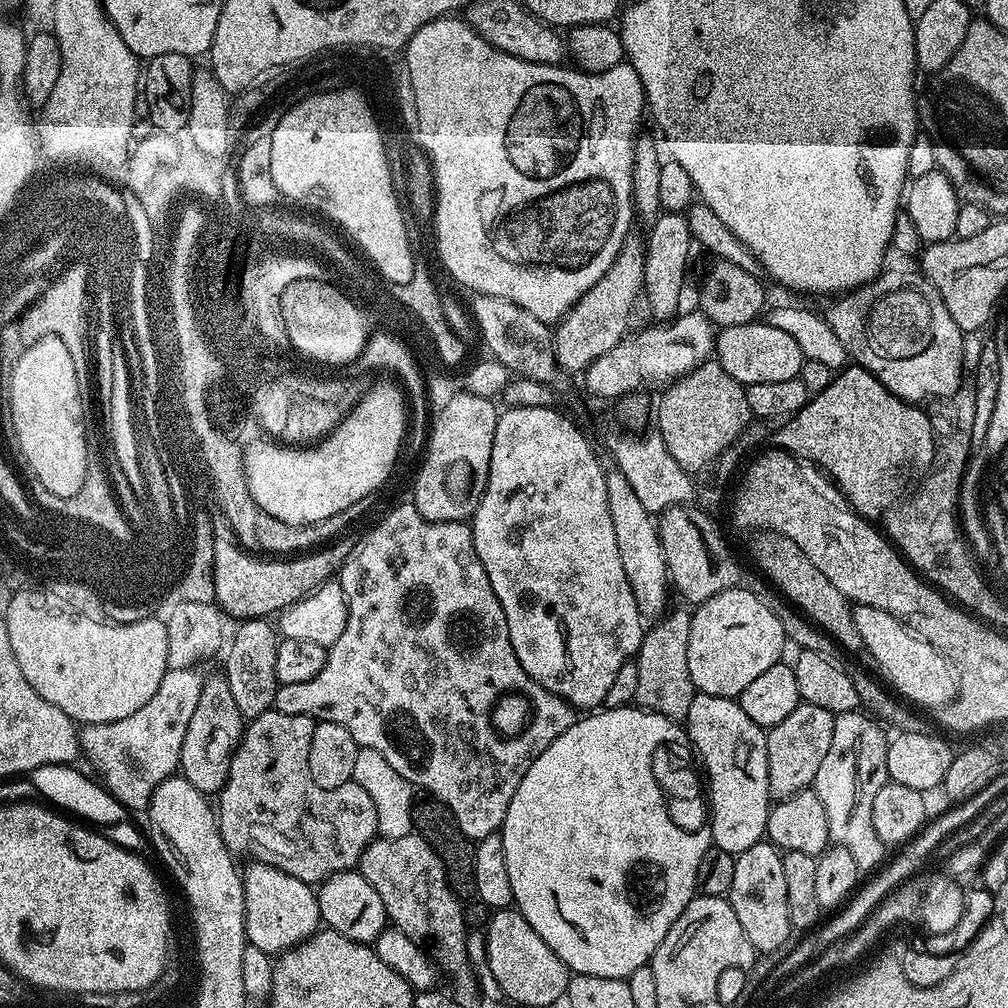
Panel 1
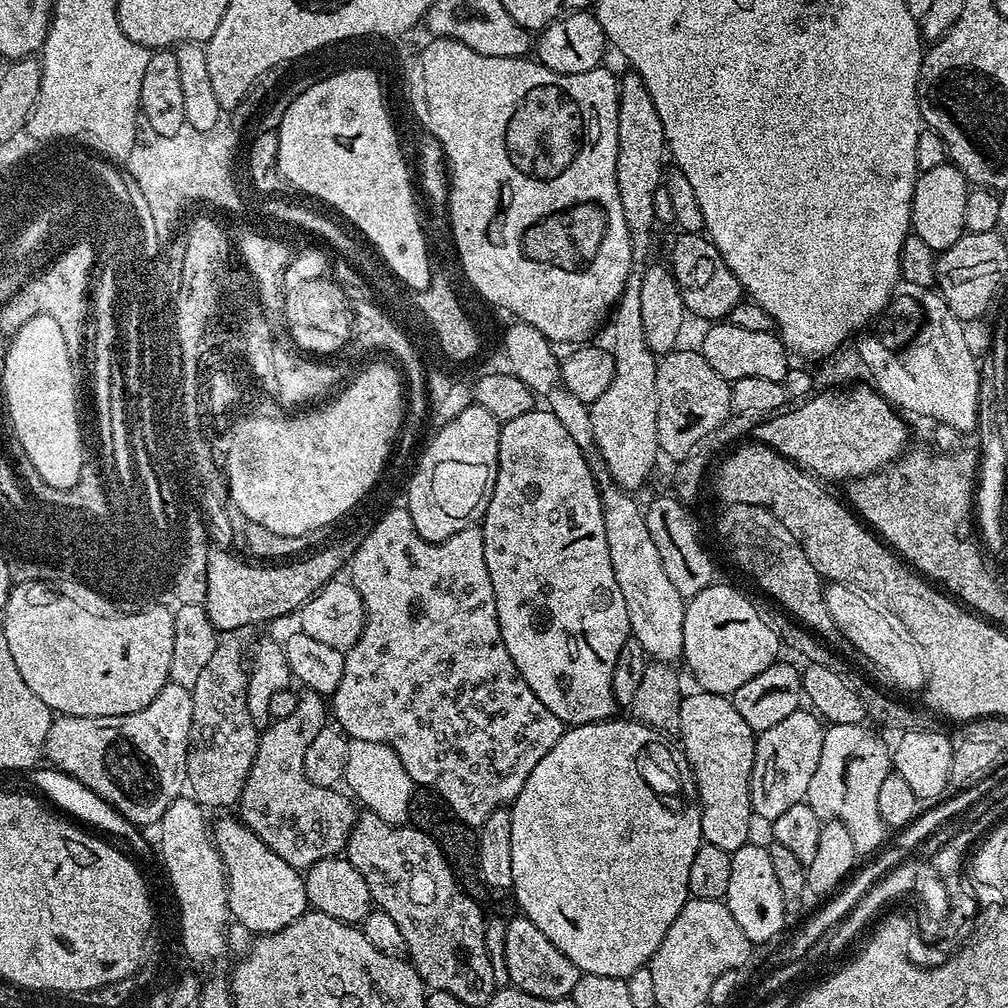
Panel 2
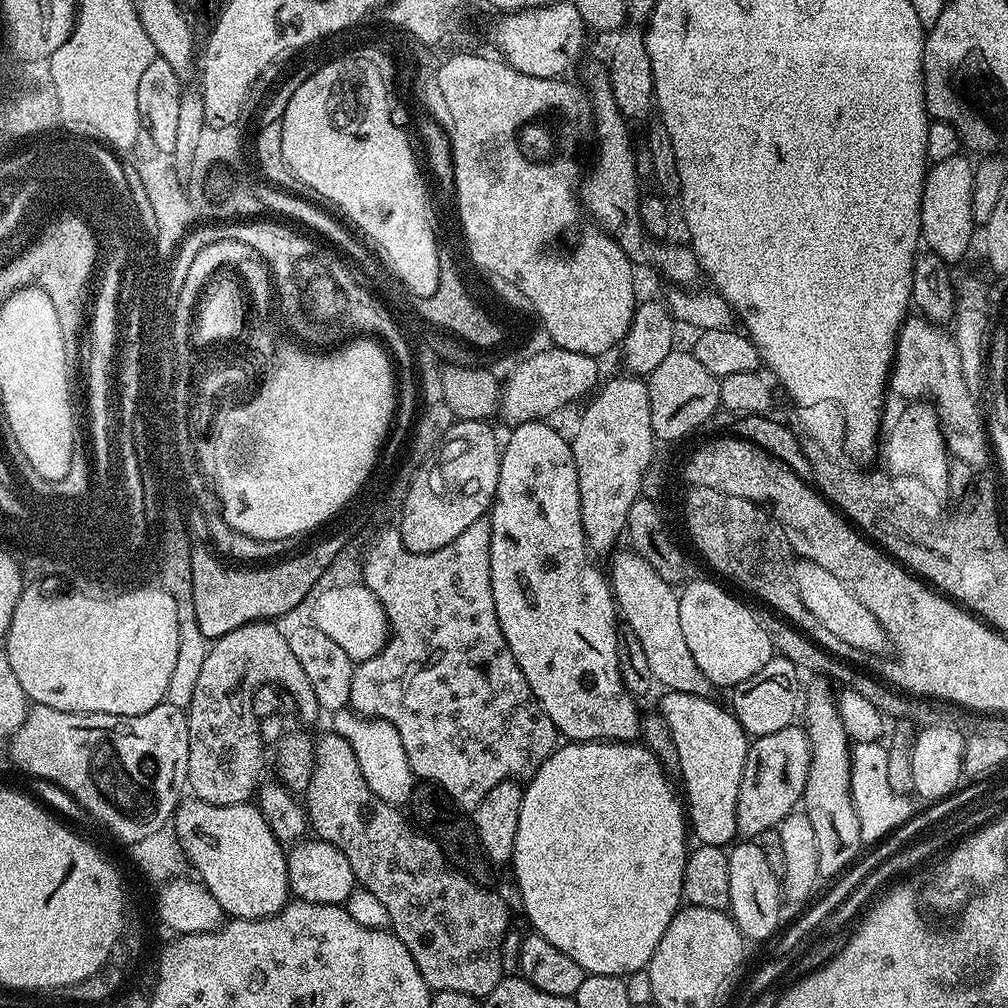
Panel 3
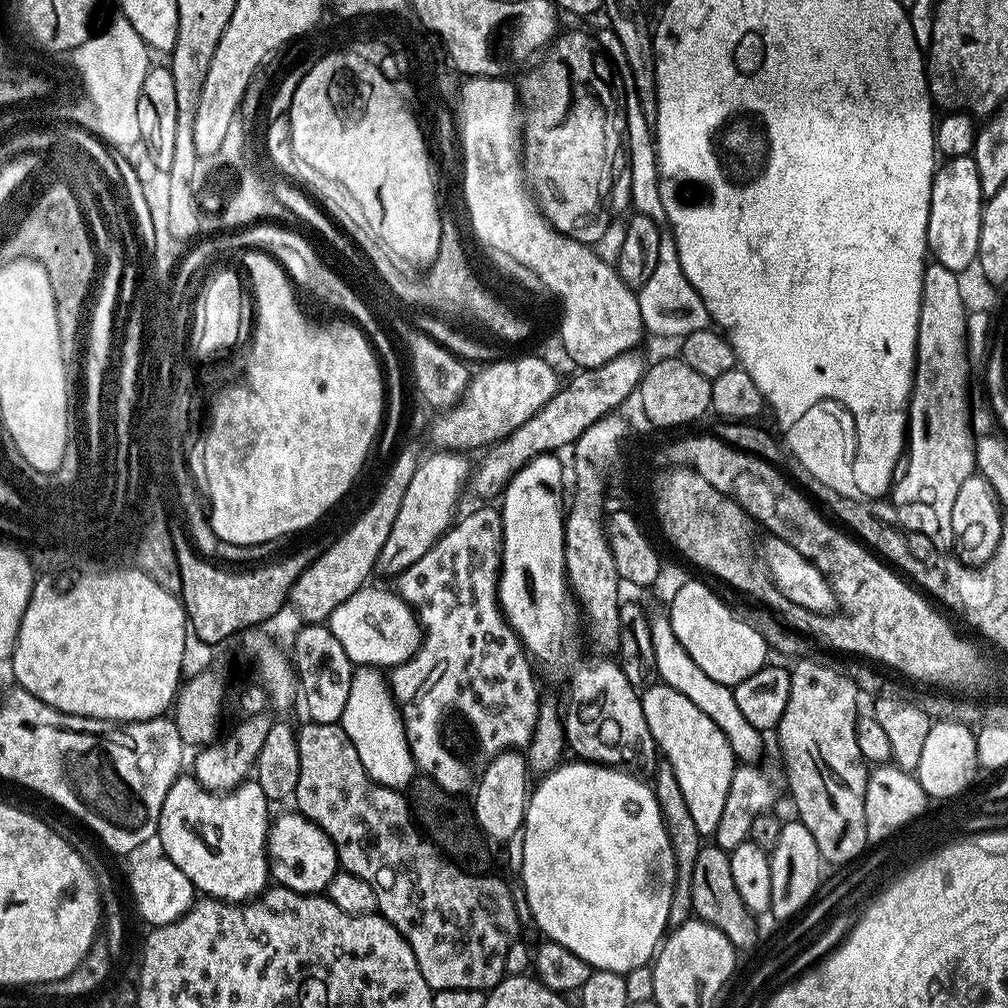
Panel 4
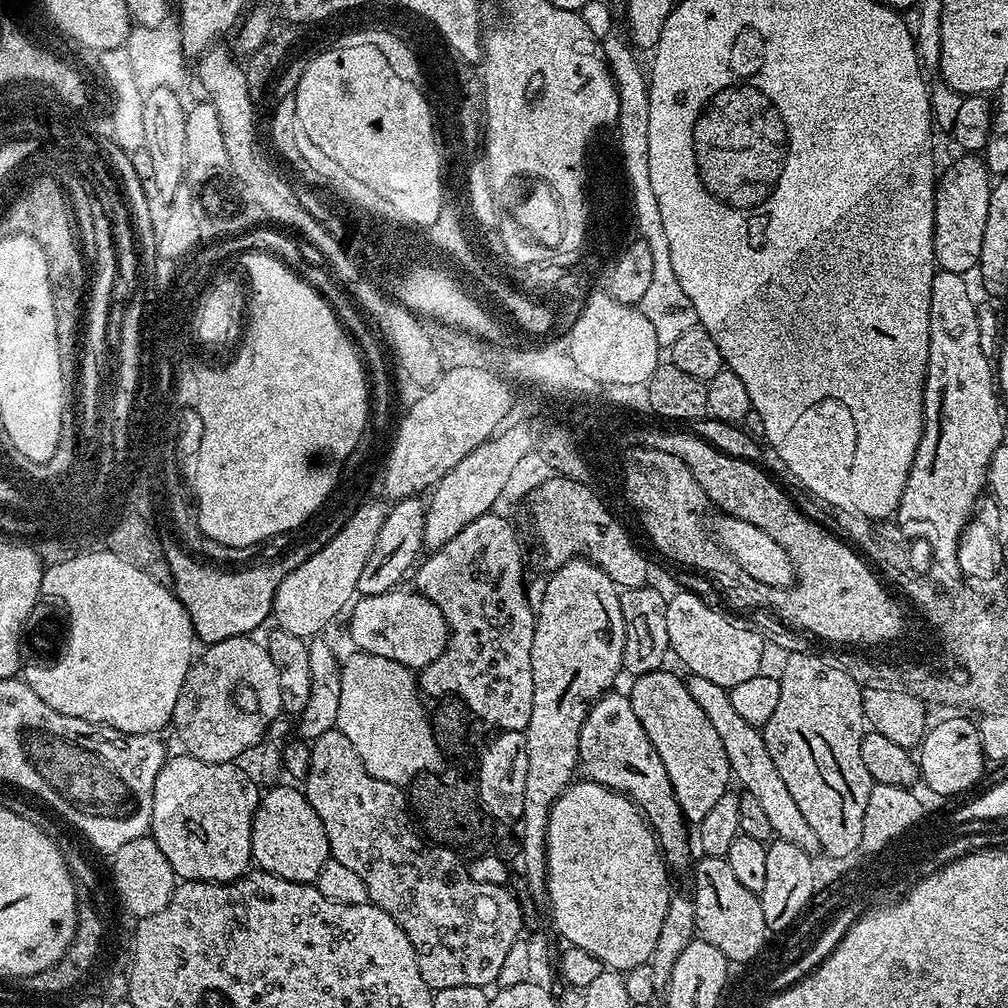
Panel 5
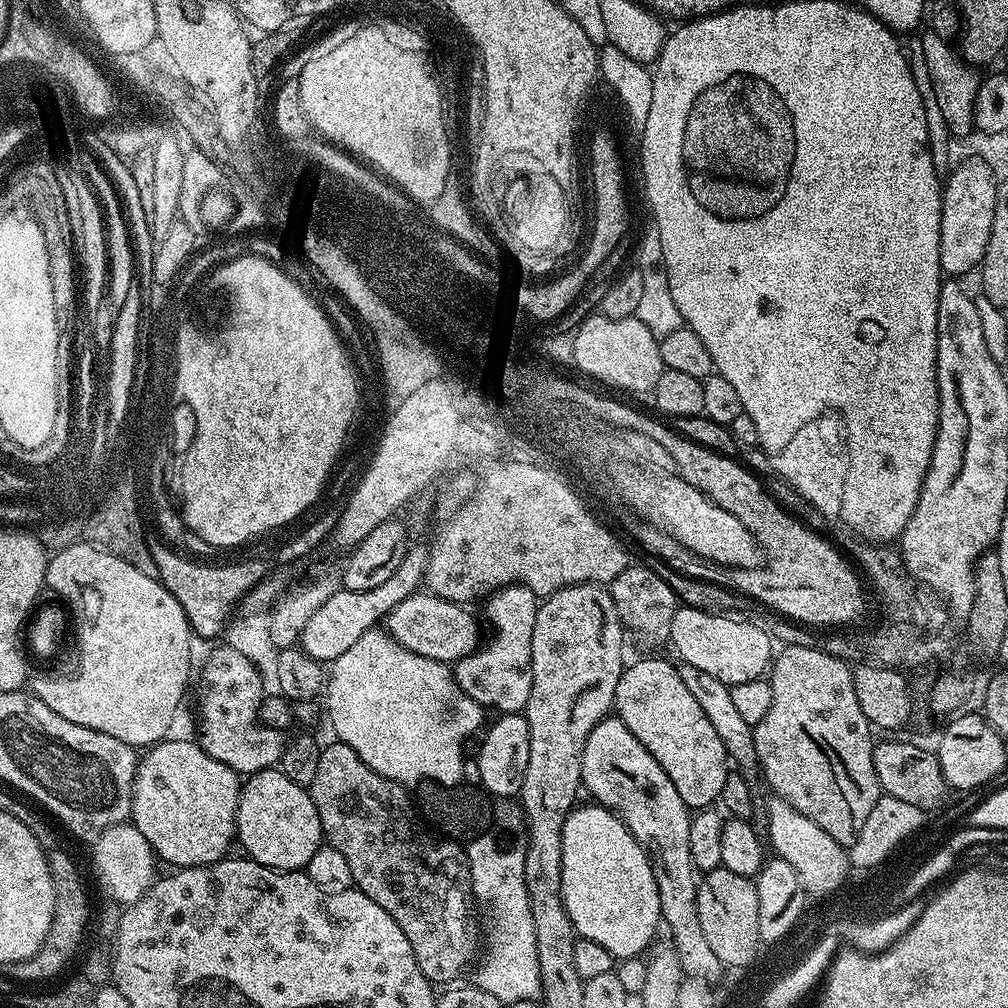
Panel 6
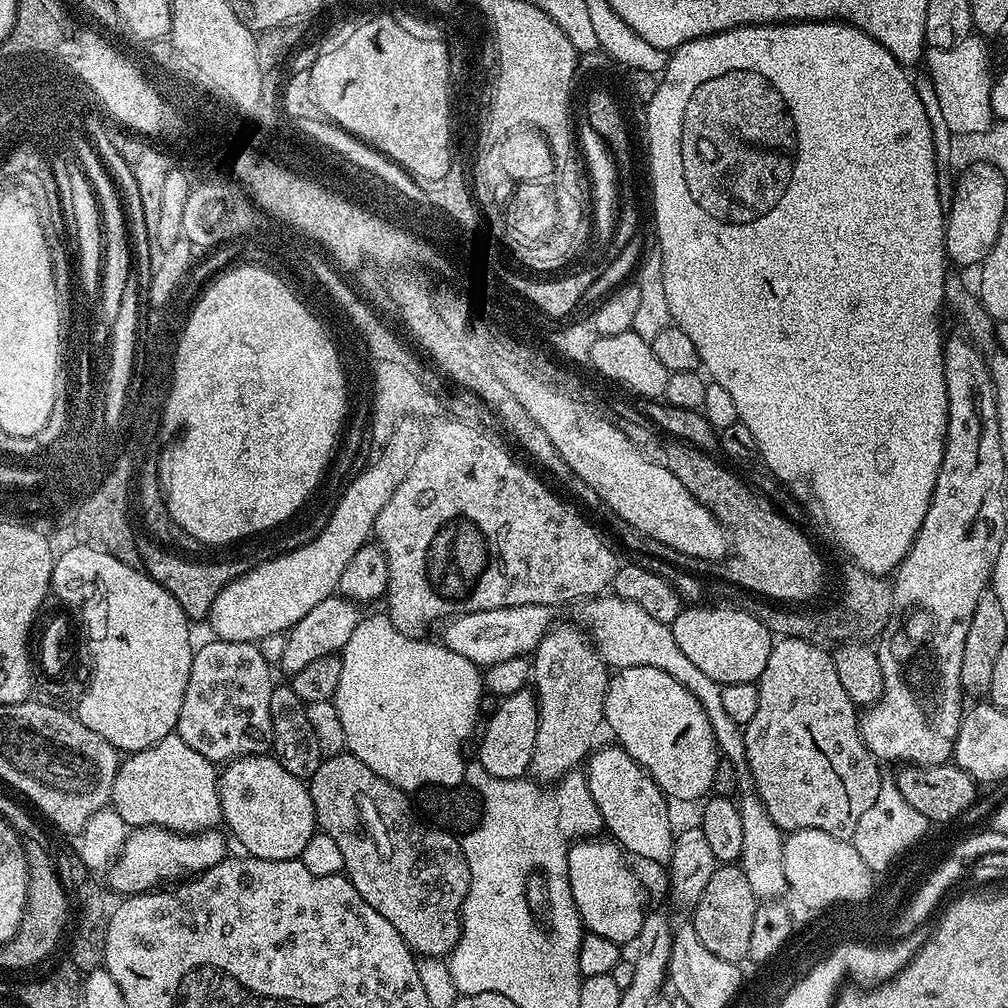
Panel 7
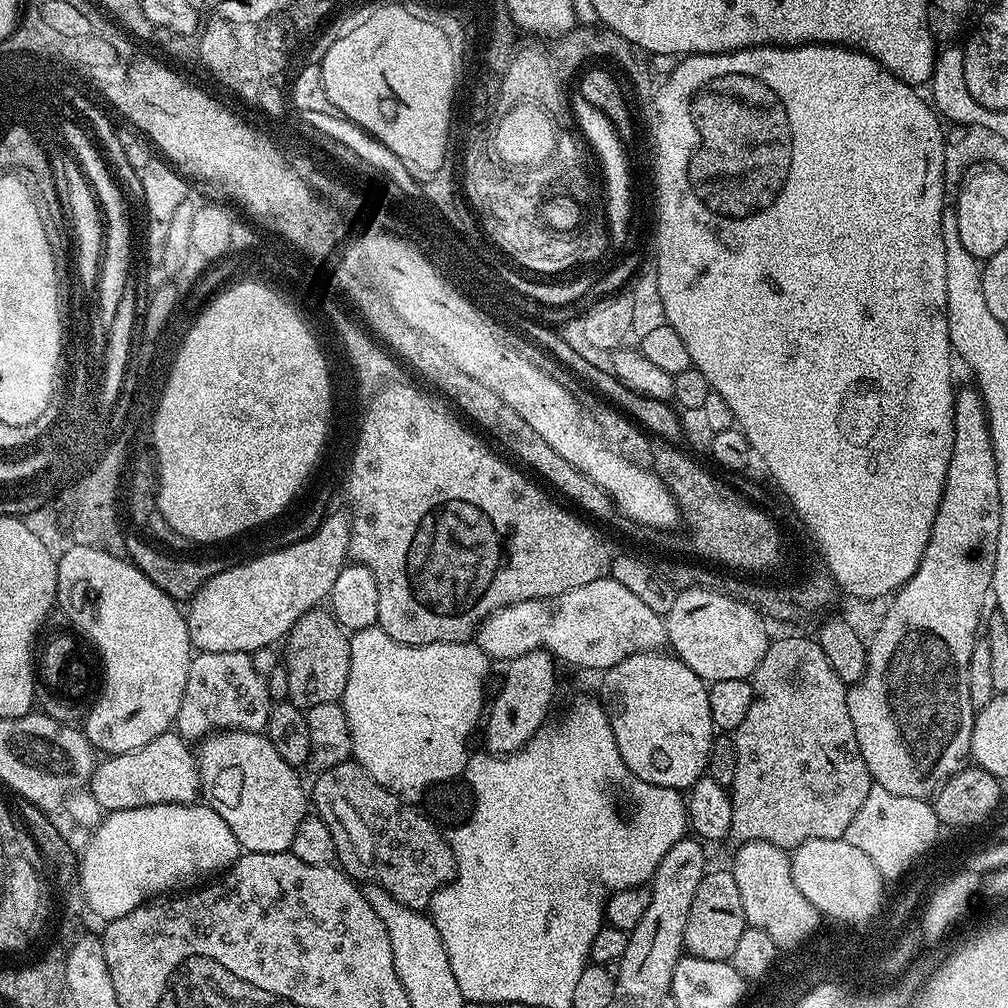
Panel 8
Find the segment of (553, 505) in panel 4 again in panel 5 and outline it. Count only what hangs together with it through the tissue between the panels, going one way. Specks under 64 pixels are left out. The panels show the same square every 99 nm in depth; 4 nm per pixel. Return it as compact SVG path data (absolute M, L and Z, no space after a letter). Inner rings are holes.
M616 691L605 692L584 719L578 738L579 767L587 779L622 793L636 805L656 833L665 864L684 864L688 860L690 825L678 806L670 774L666 774L666 766L662 766L662 758L658 758L658 750L654 750L654 742L646 738L646 730L642 730L642 722L638 722L627 695Z

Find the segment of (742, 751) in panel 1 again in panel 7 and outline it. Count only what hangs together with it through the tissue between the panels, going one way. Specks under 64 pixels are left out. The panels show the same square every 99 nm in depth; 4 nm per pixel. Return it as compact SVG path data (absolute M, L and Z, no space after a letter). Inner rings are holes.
M630 666L619 669L608 681L606 702L604 703L604 724L616 735L615 743L624 748L626 754L630 754L630 758L634 758L634 762L638 762L638 766L642 766L642 770L646 770L646 774L650 774L650 778L654 778L654 782L663 790L665 796L673 801L700 799L703 801L713 791L712 783L715 780L715 771L718 770L722 753L716 746L714 730L710 726L710 718L706 718L706 710L702 710L702 706L698 704L698 698L694 698L694 694L690 694L690 690L686 690L686 686L682 686L682 682L670 678L670 674L666 674L666 670L658 670L654 666Z

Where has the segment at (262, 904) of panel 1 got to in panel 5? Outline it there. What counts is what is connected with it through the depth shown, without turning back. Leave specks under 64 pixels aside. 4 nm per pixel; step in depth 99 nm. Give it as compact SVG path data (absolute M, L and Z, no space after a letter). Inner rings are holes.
M185 754L169 755L162 770L158 770L158 778L154 778L150 837L181 881L213 880L216 884L228 884L245 875L253 863L252 823L261 799L261 789L240 769L239 763L211 764Z

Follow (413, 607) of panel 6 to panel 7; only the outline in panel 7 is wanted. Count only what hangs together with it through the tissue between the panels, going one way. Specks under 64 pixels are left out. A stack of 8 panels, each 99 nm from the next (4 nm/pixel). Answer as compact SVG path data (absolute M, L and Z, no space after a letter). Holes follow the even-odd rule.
M527 604L453 616L443 625L442 643L445 648L454 650L454 654L462 654L462 658L470 658L470 662L478 666L506 662L515 656L527 657L535 653L540 640L552 627L552 612L547 604Z

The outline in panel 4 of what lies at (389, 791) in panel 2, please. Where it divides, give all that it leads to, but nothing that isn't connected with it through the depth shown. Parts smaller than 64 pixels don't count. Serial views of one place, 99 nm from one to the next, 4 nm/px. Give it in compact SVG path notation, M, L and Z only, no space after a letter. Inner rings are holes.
M360 666L353 671L350 698L346 698L346 710L342 710L339 725L346 730L350 742L354 742L354 750L358 750L362 766L366 766L366 774L370 774L374 782L397 790L407 789L411 785L418 769L408 745L404 719L381 669Z

